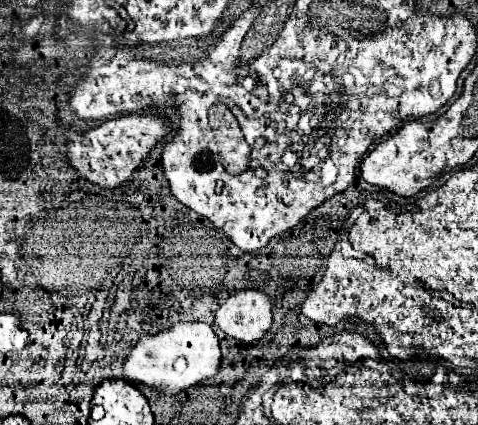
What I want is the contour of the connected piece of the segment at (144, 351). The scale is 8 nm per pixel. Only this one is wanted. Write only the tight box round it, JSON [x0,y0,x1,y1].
[124,323,220,395]

